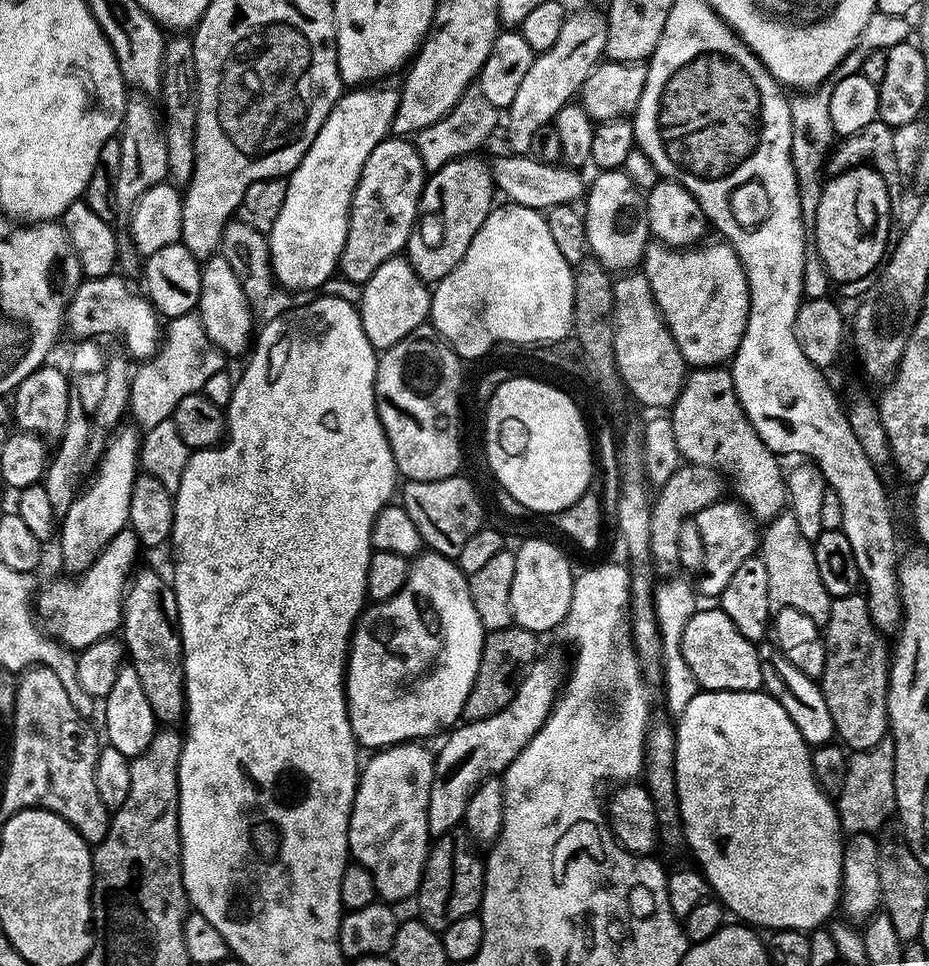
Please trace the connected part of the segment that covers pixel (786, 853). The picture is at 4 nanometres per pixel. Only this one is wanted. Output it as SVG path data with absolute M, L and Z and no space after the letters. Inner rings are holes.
M700 690L690 699L686 708L678 714L675 721L676 731L676 780L677 800L680 803L680 824L682 825L683 839L686 848L692 851L694 859L700 863L702 873L712 891L720 899L729 913L732 912L737 921L743 922L753 929L768 928L767 930L798 930L812 932L821 926L827 925L833 919L832 911L837 911L842 900L840 879L842 878L842 858L844 857L844 841L842 835L837 805L820 788L811 766L812 753L810 745L798 734L798 726L790 722L790 714L782 710L782 706L767 691L759 692L710 692Z

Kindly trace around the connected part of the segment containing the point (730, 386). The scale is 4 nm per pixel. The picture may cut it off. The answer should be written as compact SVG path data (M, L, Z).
M720 366L714 368L697 368L695 370L689 371L684 382L684 389L678 394L675 404L673 404L670 409L670 419L672 425L674 426L674 442L678 442L678 450L680 451L680 455L685 461L687 461L687 463L701 464L707 468L715 468L717 472L725 474L730 479L731 491L733 488L733 490L736 491L737 498L740 499L741 502L744 503L745 506L748 507L749 510L761 520L761 522L772 520L780 512L785 511L786 505L788 503L788 486L786 483L785 469L783 467L780 469L780 464L778 461L776 461L779 460L777 453L769 450L762 442L762 438L758 438L758 434L754 430L754 426L750 422L750 418L742 410L740 399L734 390L734 382L732 381L731 371L725 370Z

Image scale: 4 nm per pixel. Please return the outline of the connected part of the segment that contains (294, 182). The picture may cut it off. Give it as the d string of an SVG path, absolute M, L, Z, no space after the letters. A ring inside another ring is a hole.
M356 86L345 91L339 102L330 110L322 130L314 138L310 150L298 162L292 175L287 177L285 201L274 219L273 226L266 235L268 238L268 262L277 285L289 288L292 292L308 292L311 288L320 288L338 272L342 246L346 242L348 229L348 211L352 209L352 195L356 183L360 180L362 166L370 158L370 150L378 146L388 135L398 106L399 91L384 86Z

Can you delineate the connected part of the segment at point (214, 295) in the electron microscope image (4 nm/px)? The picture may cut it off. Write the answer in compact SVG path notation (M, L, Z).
M217 254L203 261L200 277L202 278L202 290L200 291L198 315L210 342L215 348L219 348L225 357L240 355L243 357L254 340L254 328L252 332L252 312L254 310L246 294L242 294L242 286L238 286L238 278L234 278L234 269L230 267L230 262L226 262L224 255Z

